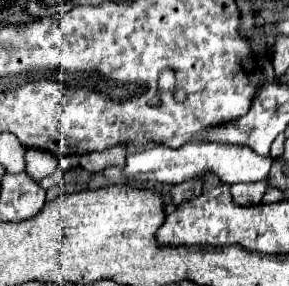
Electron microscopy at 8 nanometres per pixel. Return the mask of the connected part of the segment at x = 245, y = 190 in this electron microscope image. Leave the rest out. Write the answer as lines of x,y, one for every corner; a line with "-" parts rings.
254,182
254,184
234,184
230,188
232,198
240,206
252,206
260,204
264,196
264,182

